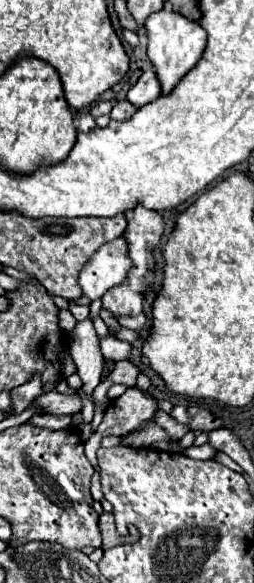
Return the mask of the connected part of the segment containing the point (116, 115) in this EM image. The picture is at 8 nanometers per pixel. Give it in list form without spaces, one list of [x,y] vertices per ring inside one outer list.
[[[116,100],[112,106],[112,112],[110,112],[110,118],[124,122],[126,118],[130,118],[134,114],[134,110],[136,110],[136,106],[132,106],[128,100]]]

